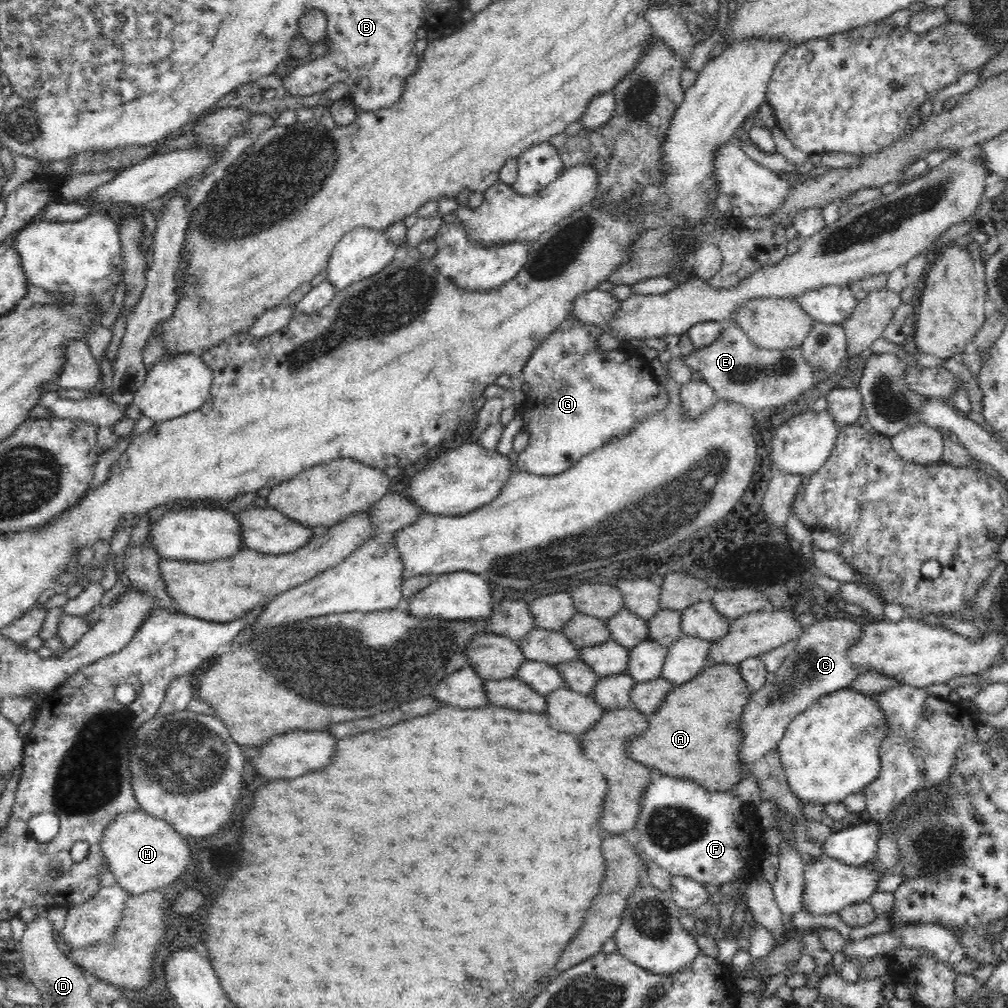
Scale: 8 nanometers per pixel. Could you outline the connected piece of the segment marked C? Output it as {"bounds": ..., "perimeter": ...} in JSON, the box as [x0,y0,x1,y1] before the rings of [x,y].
{"bounds":[740,619,863,777],"perimeter":[[[822,619],[806,628],[806,632],[797,640],[797,648],[790,654],[782,667],[776,670],[775,681],[766,682],[764,688],[752,693],[748,708],[744,708],[744,716],[740,722],[740,730],[744,732],[742,742],[742,774],[746,777],[754,768],[756,760],[764,760],[764,754],[778,748],[788,725],[795,716],[804,712],[821,696],[829,695],[837,690],[850,687],[863,672],[849,662],[849,649],[862,636],[863,626],[850,619]]]}

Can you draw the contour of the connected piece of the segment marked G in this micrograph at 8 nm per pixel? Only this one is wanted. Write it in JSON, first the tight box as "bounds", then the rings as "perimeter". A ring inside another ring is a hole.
{"bounds":[515,316,669,476],"perimeter":[[[570,316],[565,318],[555,331],[552,331],[547,337],[544,337],[535,348],[535,351],[531,352],[527,363],[524,365],[524,368],[522,368],[522,380],[526,383],[528,382],[531,389],[527,392],[527,394],[525,394],[525,399],[523,400],[521,406],[517,409],[520,411],[523,426],[528,431],[528,434],[530,434],[530,437],[526,448],[518,456],[515,466],[517,470],[534,473],[535,475],[540,476],[557,475],[558,473],[564,472],[565,470],[568,470],[568,468],[573,467],[574,464],[576,464],[581,458],[584,458],[584,456],[594,452],[594,450],[598,450],[598,448],[602,448],[602,446],[610,444],[610,440],[620,438],[620,436],[626,436],[636,423],[648,418],[648,416],[652,416],[652,414],[656,414],[656,412],[660,412],[662,408],[666,408],[666,404],[669,402],[668,390],[666,390],[664,384],[660,384],[658,382],[656,376],[653,374],[652,367],[650,365],[652,360],[648,360],[640,354],[634,346],[631,350],[618,350],[617,348],[611,351],[595,351],[594,347],[596,346],[596,340],[598,340],[599,336],[602,336],[602,333],[604,333],[603,327],[590,325]]]}

